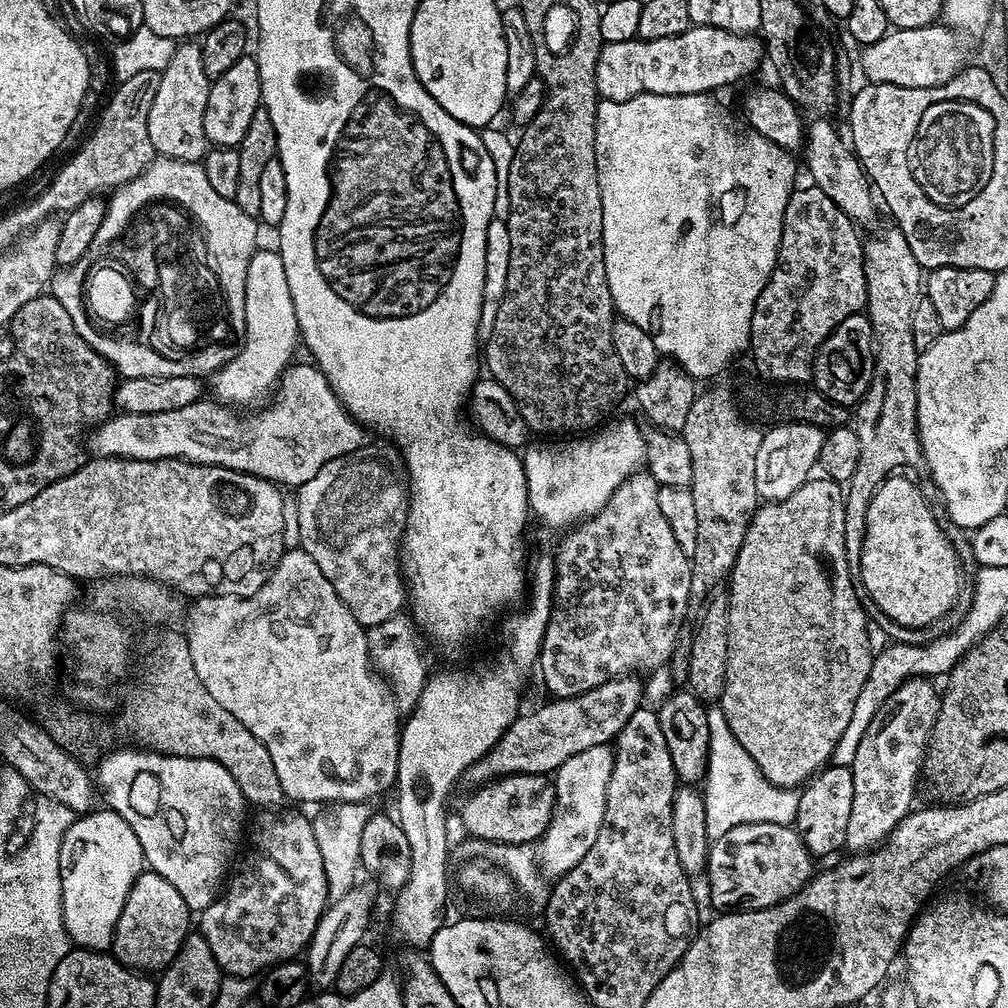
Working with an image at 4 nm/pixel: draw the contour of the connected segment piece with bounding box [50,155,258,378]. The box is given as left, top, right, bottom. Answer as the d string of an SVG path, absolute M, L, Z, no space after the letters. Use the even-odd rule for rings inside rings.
M157 155L149 164L148 169L144 171L138 178L134 178L129 184L124 185L122 195L125 196L127 208L140 208L140 210L130 211L130 222L124 222L119 225L120 232L116 232L109 238L108 244L104 244L99 252L108 258L112 258L114 254L132 254L136 248L136 239L142 234L142 224L144 220L148 220L152 216L152 230L174 230L180 226L186 226L188 230L202 218L202 222L206 224L208 232L210 232L210 240L202 240L202 258L200 258L200 284L196 288L196 294L192 298L192 302L184 308L184 312L180 316L176 316L170 322L162 324L162 356L154 356L152 352L140 348L140 346L126 346L124 342L112 342L106 338L100 338L98 334L92 332L92 328L88 326L84 314L82 314L82 306L80 306L80 267L88 265L87 259L76 261L75 264L65 267L63 270L57 271L53 276L50 285L51 295L58 298L58 302L62 302L62 306L66 306L66 314L70 314L70 318L74 318L74 326L78 330L78 334L82 334L84 341L94 350L98 350L98 354L102 354L116 369L117 373L124 378L154 378L155 376L198 376L198 362L200 362L200 377L202 378L202 370L214 374L222 366L226 366L236 357L236 351L240 349L244 339L244 323L246 322L246 266L250 266L250 258L258 251L258 243L256 244L256 228L258 229L257 217L246 214L246 210L238 207L235 200L227 200L222 198L222 194L216 193L210 186L210 181L206 179L206 170L203 163L200 162L182 162L174 158L166 158ZM216 310L232 310L232 328L224 334L224 350L220 352L214 350L214 328L212 322L216 318Z

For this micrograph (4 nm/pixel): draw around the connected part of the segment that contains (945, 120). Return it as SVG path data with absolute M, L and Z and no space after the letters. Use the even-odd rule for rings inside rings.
M947 100L931 104L918 122L915 140L910 144L910 163L918 186L936 204L944 208L961 208L990 182L994 170L994 118L982 106L969 100Z

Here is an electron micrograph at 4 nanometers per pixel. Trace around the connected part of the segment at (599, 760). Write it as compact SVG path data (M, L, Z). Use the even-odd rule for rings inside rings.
M609 745L590 746L590 750L582 750L582 754L566 758L566 762L562 762L562 766L556 769L556 811L538 841L538 861L545 877L559 878L574 870L574 866L586 858L590 846L594 846L602 818L606 814L606 786L614 766L612 754L613 749Z

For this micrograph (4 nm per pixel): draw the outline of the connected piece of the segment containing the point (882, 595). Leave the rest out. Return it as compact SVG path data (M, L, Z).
M890 476L888 477L888 479L883 480L883 482L881 482L881 484L878 486L878 490L870 498L870 506L866 510L866 534L864 535L864 545L862 546L862 558L860 559L860 574L858 577L859 583L862 585L862 588L862 583L864 583L864 588L866 591L868 591L869 598L872 599L874 603L876 603L877 610L880 611L882 615L889 616L889 618L892 619L894 623L901 624L901 626L904 628L924 628L927 626L927 624L932 624L935 622L935 620L942 619L943 616L946 615L947 612L955 606L956 599L958 599L960 596L960 556L958 553L956 553L955 546L952 545L950 541L948 541L947 534L944 533L942 529L940 529L940 524L938 521L936 521L936 516L934 513L932 513L932 508L930 505L928 505L928 500L926 497L924 497L923 490L920 489L919 486L916 484L919 483L917 483L915 479L909 478L907 476Z

